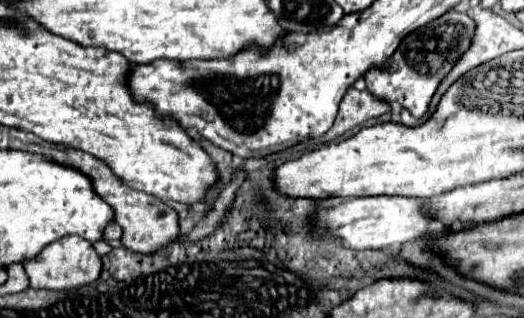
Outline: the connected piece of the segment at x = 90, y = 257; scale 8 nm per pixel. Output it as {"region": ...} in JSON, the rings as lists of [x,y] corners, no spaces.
{"region":[[[68,235],[62,237],[50,245],[46,245],[36,259],[24,261],[26,275],[30,279],[32,289],[74,289],[74,287],[84,287],[94,283],[100,273],[102,273],[102,259],[94,251],[92,243],[78,237],[78,235]]]}

